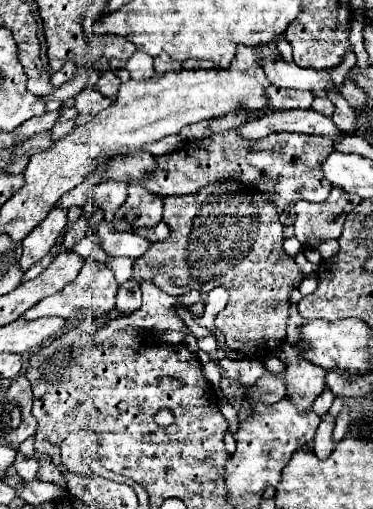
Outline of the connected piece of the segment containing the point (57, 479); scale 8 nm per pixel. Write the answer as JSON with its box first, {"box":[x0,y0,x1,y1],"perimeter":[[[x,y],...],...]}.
{"box":[38,461,66,487],"perimeter":[[[42,461],[42,463],[40,463],[40,473],[38,473],[38,477],[40,477],[40,481],[52,481],[52,483],[58,483],[58,485],[66,487],[60,469],[56,469],[52,461]]]}

